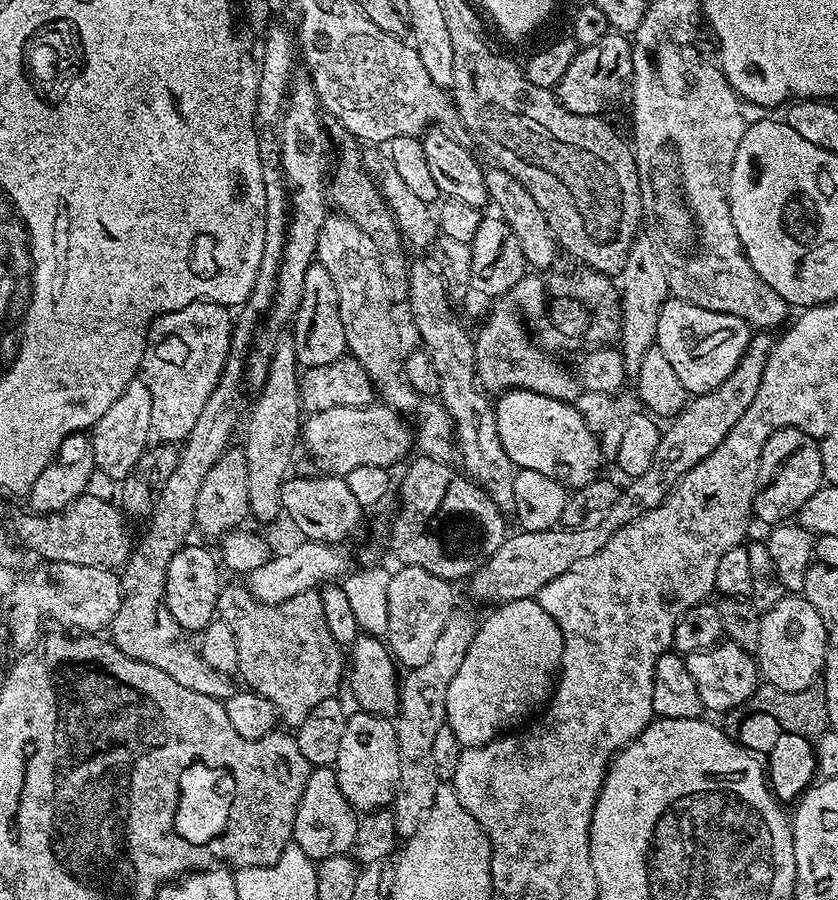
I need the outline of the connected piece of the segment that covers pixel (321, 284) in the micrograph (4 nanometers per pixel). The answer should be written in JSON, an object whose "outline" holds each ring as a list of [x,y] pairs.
{"outline":[[[318,262],[306,270],[306,283],[302,286],[302,302],[296,311],[296,319],[290,325],[290,335],[296,351],[296,363],[304,368],[326,366],[345,355],[348,343],[346,330],[342,330],[342,314],[338,314],[338,290],[334,290],[334,278]]]}

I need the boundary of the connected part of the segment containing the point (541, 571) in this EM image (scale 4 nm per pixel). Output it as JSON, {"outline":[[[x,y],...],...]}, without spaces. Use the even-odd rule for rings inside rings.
{"outline":[[[757,331],[748,341],[744,357],[740,359],[738,366],[734,366],[734,374],[730,374],[730,378],[726,378],[722,386],[693,395],[689,399],[684,409],[669,423],[672,425],[661,431],[654,462],[650,462],[643,474],[631,477],[627,481],[628,485],[623,485],[618,502],[614,502],[610,514],[606,514],[599,526],[593,526],[590,530],[557,526],[537,532],[520,530],[517,531],[517,536],[509,535],[502,542],[502,546],[498,546],[498,550],[494,550],[494,554],[473,571],[467,581],[469,594],[474,599],[488,604],[487,606],[539,597],[546,582],[554,582],[558,574],[566,574],[566,570],[578,566],[578,562],[594,558],[594,554],[598,554],[598,550],[606,546],[606,542],[618,529],[654,510],[654,506],[658,506],[667,498],[670,490],[690,469],[720,445],[722,438],[726,438],[726,434],[730,434],[730,430],[734,428],[734,422],[738,422],[738,418],[746,414],[750,402],[754,402],[754,394],[758,394],[762,370],[766,368],[766,358],[773,343],[774,336],[771,331]]]}

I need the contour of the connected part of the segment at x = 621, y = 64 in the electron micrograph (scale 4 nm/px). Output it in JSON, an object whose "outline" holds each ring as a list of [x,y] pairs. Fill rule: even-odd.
{"outline":[[[612,30],[608,35],[598,38],[598,42],[585,44],[577,51],[574,62],[566,66],[566,72],[556,83],[554,95],[561,106],[574,114],[600,116],[619,100],[629,99],[633,74],[634,62],[629,37]]]}

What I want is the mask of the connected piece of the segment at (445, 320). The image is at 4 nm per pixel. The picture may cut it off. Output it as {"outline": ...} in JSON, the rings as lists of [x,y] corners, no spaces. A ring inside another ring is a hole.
{"outline":[[[424,262],[413,263],[408,269],[410,290],[406,308],[412,311],[412,324],[420,335],[423,351],[427,352],[434,370],[438,370],[441,404],[450,414],[454,433],[454,448],[460,452],[463,471],[502,510],[514,506],[514,465],[498,438],[496,409],[493,401],[476,383],[476,345],[473,337],[456,318],[453,301],[448,299],[442,282]]]}

